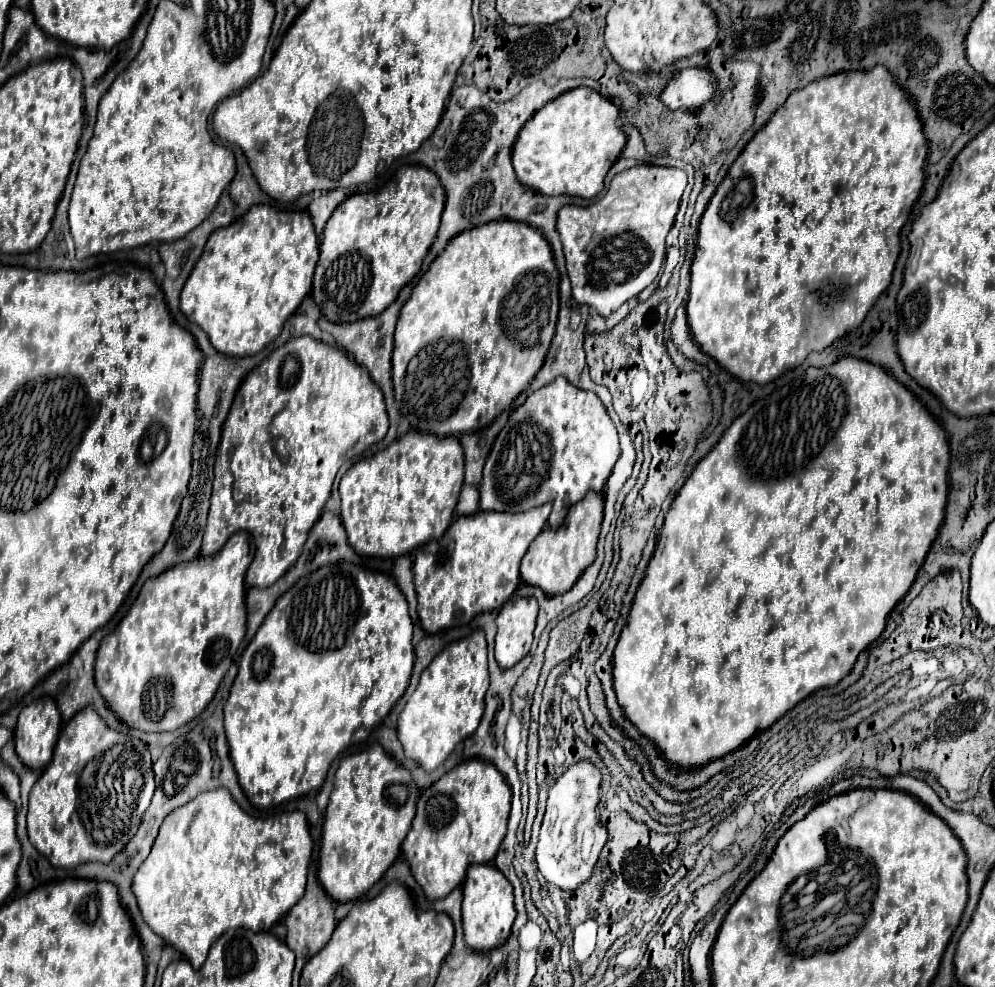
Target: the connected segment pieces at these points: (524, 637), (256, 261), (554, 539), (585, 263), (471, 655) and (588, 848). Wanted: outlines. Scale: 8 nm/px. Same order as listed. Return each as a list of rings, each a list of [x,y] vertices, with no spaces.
[[[512,596],[502,606],[496,618],[496,660],[500,668],[512,668],[530,652],[536,628],[536,614],[536,598]]]
[[[254,206],[246,216],[210,236],[184,284],[180,308],[208,334],[220,354],[256,354],[280,334],[288,316],[308,296],[316,262],[318,236],[306,212]]]
[[[590,492],[570,508],[560,530],[544,528],[522,558],[520,566],[522,580],[530,586],[538,586],[548,596],[558,596],[562,592],[568,592],[596,556],[596,542],[600,536],[602,514],[604,514],[602,494]]]
[[[638,164],[638,166],[632,166],[628,170],[622,170],[618,172],[612,182],[610,182],[610,188],[606,190],[606,194],[596,200],[594,204],[586,206],[586,208],[580,208],[580,206],[562,206],[558,210],[558,222],[556,222],[556,230],[560,234],[560,242],[564,246],[564,256],[566,256],[566,268],[568,268],[568,276],[570,276],[570,282],[572,282],[572,296],[578,304],[586,304],[590,308],[594,308],[600,316],[608,318],[612,312],[616,312],[628,298],[632,296],[638,296],[638,292],[642,292],[648,284],[654,282],[654,278],[658,276],[660,272],[660,266],[664,264],[664,256],[666,256],[666,234],[670,232],[672,224],[674,224],[674,216],[678,212],[678,206],[680,206],[680,196],[686,188],[686,172],[678,170],[678,168],[672,168],[672,166],[650,166],[650,164]]]
[[[482,630],[446,646],[422,672],[418,688],[398,716],[398,740],[406,756],[416,760],[426,772],[436,770],[452,754],[456,744],[478,728],[488,682],[486,638]]]
[[[582,762],[570,766],[550,788],[536,850],[536,864],[544,880],[562,890],[576,890],[590,878],[606,844],[606,828],[600,824],[596,810],[600,802],[600,778],[600,770],[594,764]]]

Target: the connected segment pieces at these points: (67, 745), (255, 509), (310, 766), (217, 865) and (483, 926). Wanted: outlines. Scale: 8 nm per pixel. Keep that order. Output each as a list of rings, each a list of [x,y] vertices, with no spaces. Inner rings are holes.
[[[84,708],[60,732],[54,758],[30,792],[30,842],[58,868],[74,868],[84,862],[110,862],[136,834],[142,816],[150,806],[154,788],[152,760],[146,744],[128,734],[106,728],[102,718],[92,708]]]
[[[310,336],[290,338],[244,378],[234,396],[216,452],[214,488],[200,554],[208,556],[218,552],[234,532],[250,532],[256,552],[246,572],[246,586],[268,588],[284,576],[300,556],[310,528],[322,514],[340,466],[380,442],[386,432],[388,414],[382,390],[366,376],[364,368],[358,368],[346,352],[330,344]]]
[[[338,562],[338,564],[318,568],[316,572],[298,580],[286,594],[278,598],[276,606],[270,610],[264,624],[258,628],[256,636],[244,650],[238,664],[238,676],[230,688],[230,696],[224,706],[224,728],[226,728],[226,738],[230,744],[230,760],[236,768],[240,786],[246,792],[248,800],[258,808],[268,808],[268,806],[276,806],[276,804],[294,800],[298,796],[304,796],[312,790],[320,790],[334,758],[342,754],[351,744],[366,741],[369,738],[366,735],[382,722],[382,718],[392,710],[392,706],[406,692],[412,666],[414,666],[414,646],[412,646],[412,620],[408,616],[408,604],[388,574],[376,574],[360,566],[354,566],[350,562]]]
[[[216,788],[198,794],[166,816],[150,856],[132,880],[132,892],[150,930],[182,952],[198,970],[214,940],[224,932],[238,928],[268,932],[302,898],[310,854],[312,838],[304,812],[294,810],[290,814],[254,818],[234,802],[230,790]]]
[[[474,864],[466,872],[462,894],[464,894],[464,900],[462,900],[464,944],[474,952],[490,952],[494,948],[500,948],[508,940],[510,928],[516,918],[512,884],[492,864]]]

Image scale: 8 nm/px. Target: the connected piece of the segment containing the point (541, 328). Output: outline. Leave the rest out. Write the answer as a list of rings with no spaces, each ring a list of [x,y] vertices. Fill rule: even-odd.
[[[494,220],[454,236],[414,286],[396,324],[392,380],[396,406],[410,426],[434,436],[460,436],[490,426],[544,364],[556,332],[558,284],[552,248],[528,224]]]

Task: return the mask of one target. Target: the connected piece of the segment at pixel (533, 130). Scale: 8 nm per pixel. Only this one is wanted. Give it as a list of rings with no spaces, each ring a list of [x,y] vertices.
[[[578,86],[548,102],[522,126],[512,148],[512,164],[518,182],[534,192],[594,198],[604,188],[604,176],[624,146],[620,110],[596,90]]]

